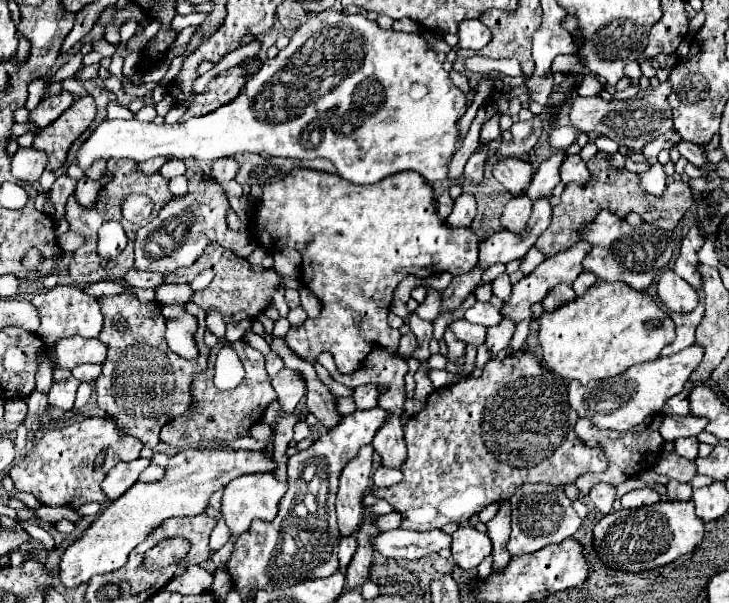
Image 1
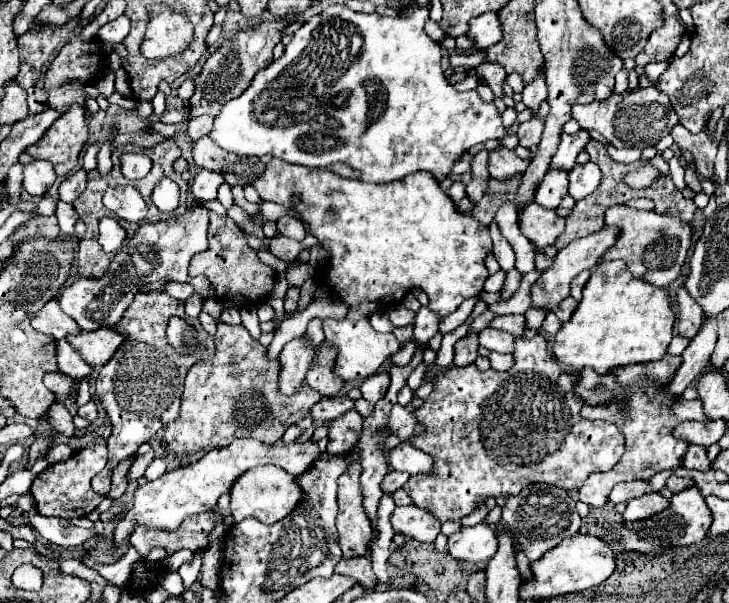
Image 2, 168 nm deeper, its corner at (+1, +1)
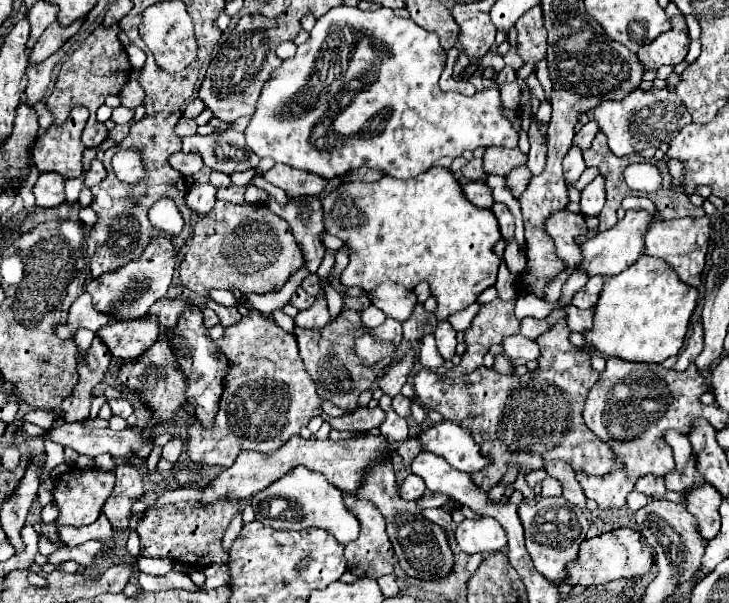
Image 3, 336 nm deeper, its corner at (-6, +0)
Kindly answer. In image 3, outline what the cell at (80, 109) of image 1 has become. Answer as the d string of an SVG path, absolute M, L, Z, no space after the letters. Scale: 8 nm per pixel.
M77 105L63 125L51 125L41 137L37 137L31 157L39 171L55 171L65 179L83 173L83 151L87 147L81 141L81 133L87 117L89 111Z

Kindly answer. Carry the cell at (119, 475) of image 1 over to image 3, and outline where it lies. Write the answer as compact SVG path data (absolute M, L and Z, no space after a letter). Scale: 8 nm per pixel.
M173 437L165 447L163 447L163 453L161 453L161 459L167 459L167 461L177 461L177 457L181 455L183 451L183 441L179 437Z

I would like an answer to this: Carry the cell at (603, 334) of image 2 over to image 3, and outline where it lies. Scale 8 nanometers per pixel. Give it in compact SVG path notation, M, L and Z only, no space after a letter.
M643 255L617 277L607 277L599 293L599 301L595 305L593 327L587 329L583 337L589 345L593 345L593 351L603 357L617 357L623 361L637 363L663 363L667 357L679 355L687 333L689 317L697 305L697 297L699 297L697 289L681 283L677 273L665 261Z

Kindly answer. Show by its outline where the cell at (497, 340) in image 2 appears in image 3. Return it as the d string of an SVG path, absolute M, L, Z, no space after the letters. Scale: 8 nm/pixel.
M523 335L505 337L505 341L501 345L503 345L503 351L509 357L519 357L519 359L525 359L525 361L533 361L533 359L539 357L537 343L527 339L527 337L523 337Z

